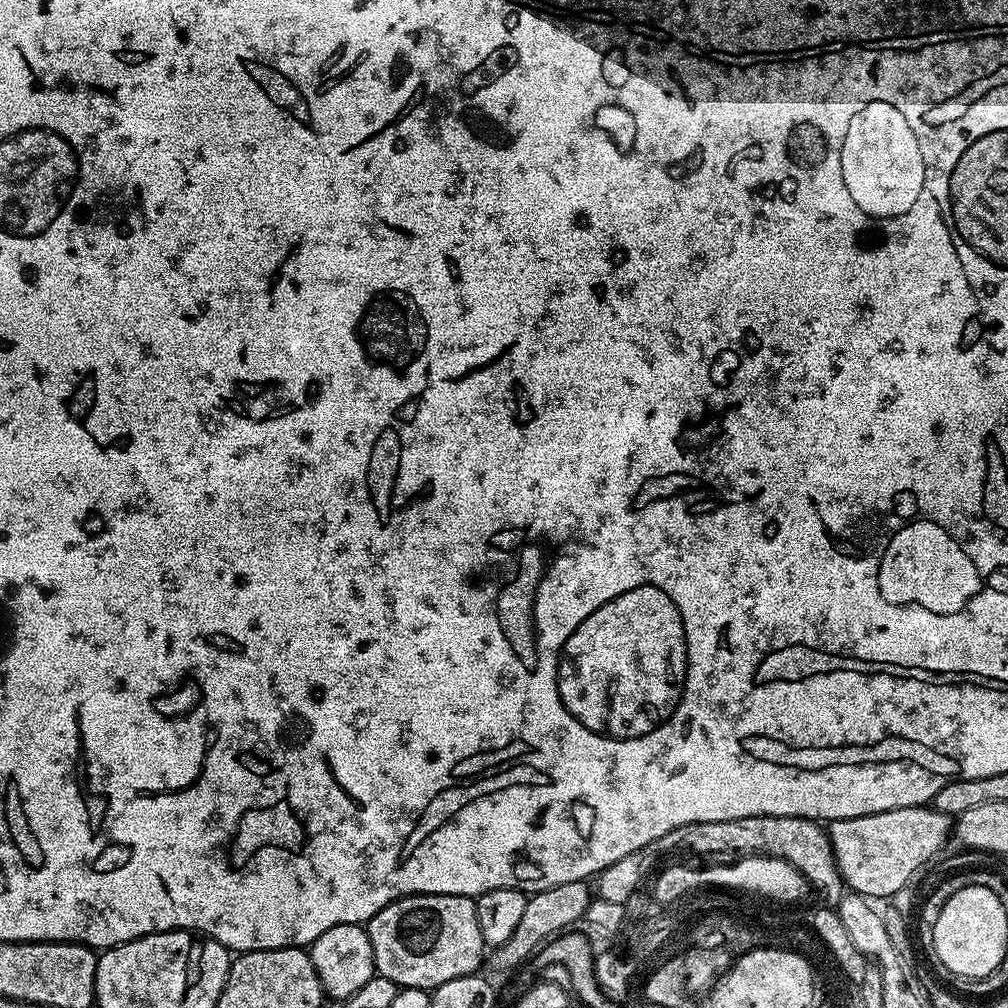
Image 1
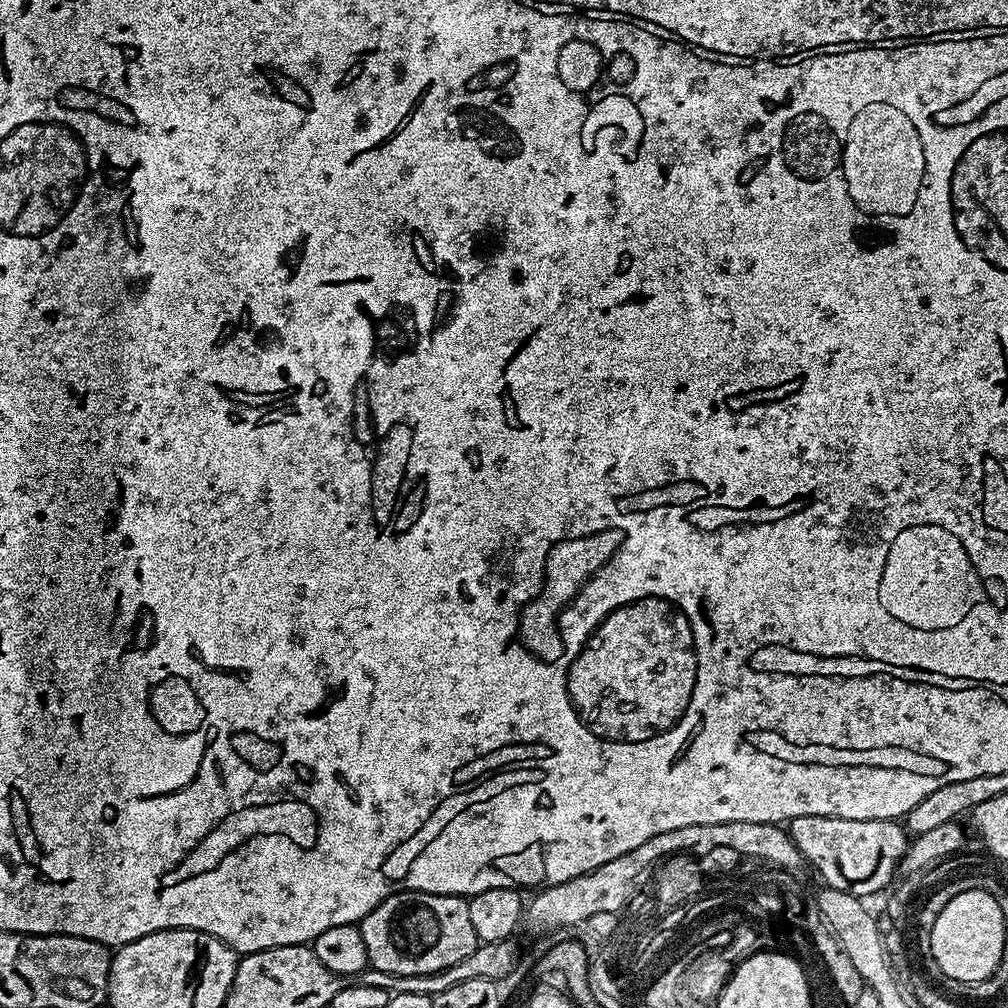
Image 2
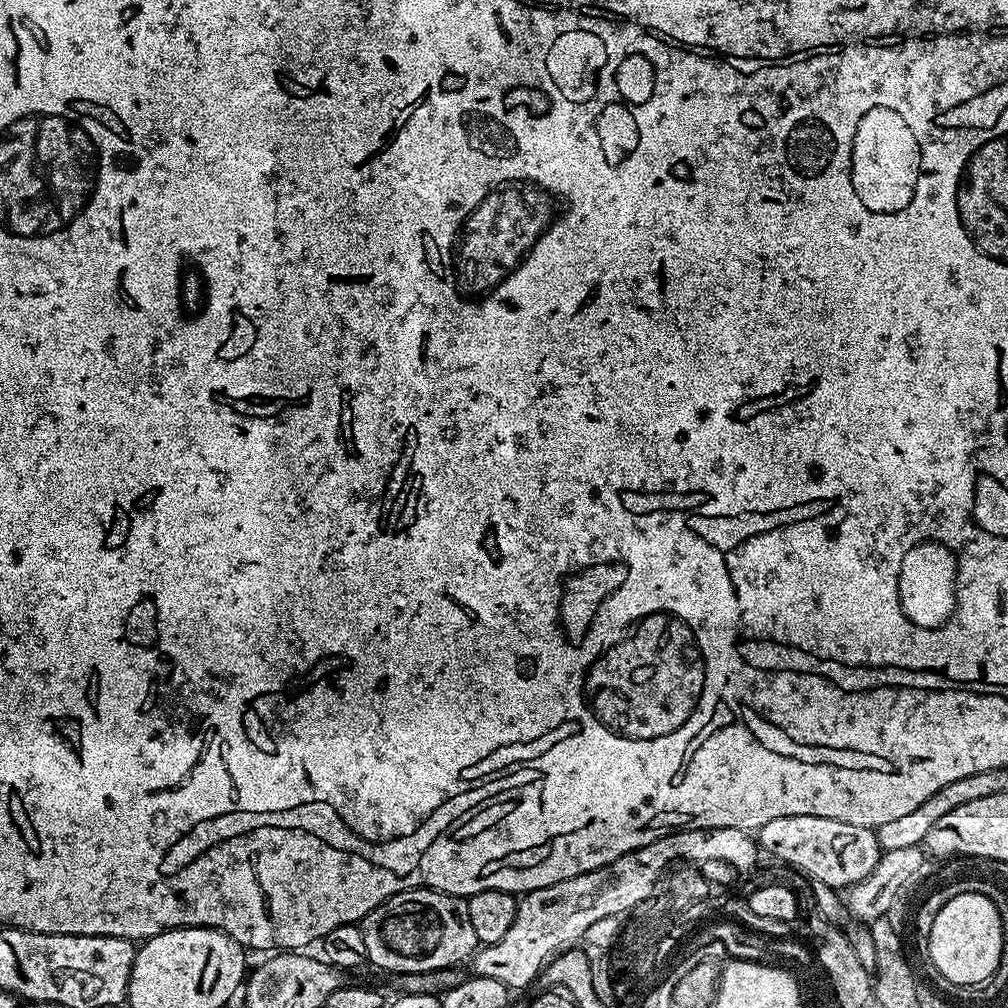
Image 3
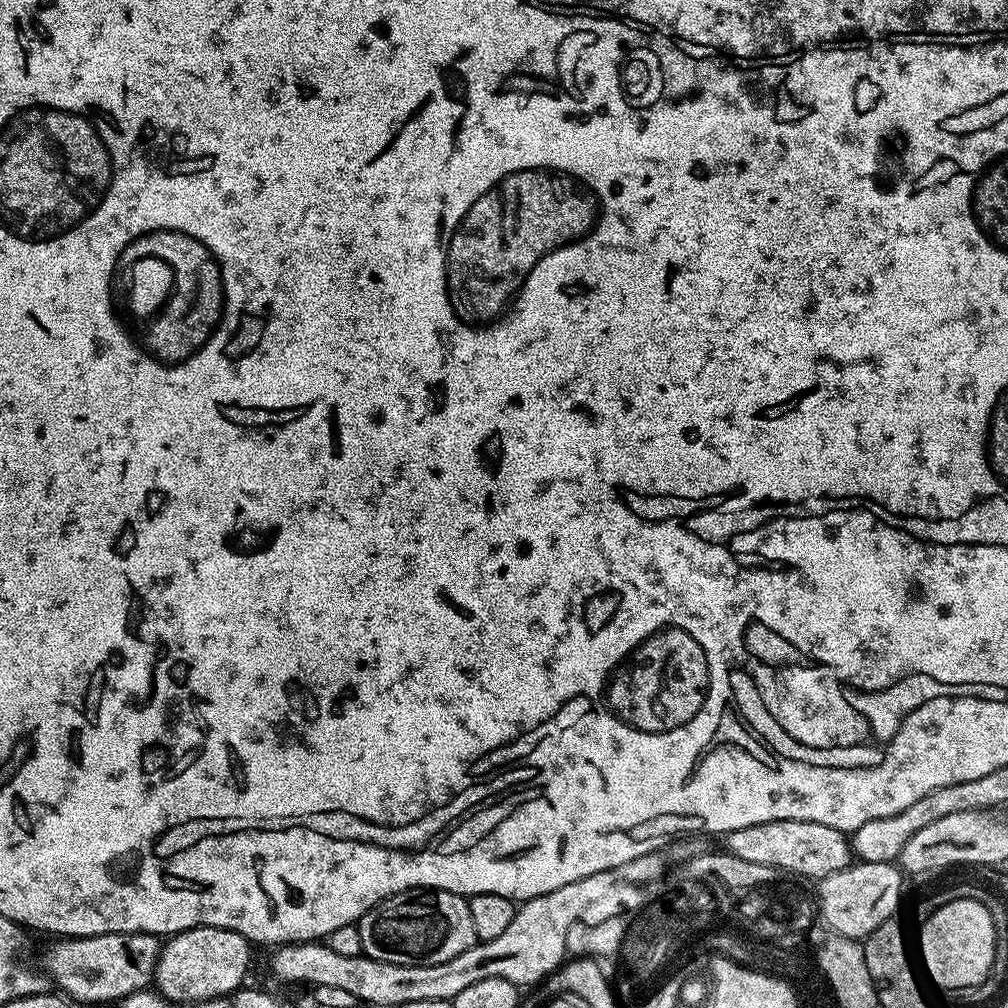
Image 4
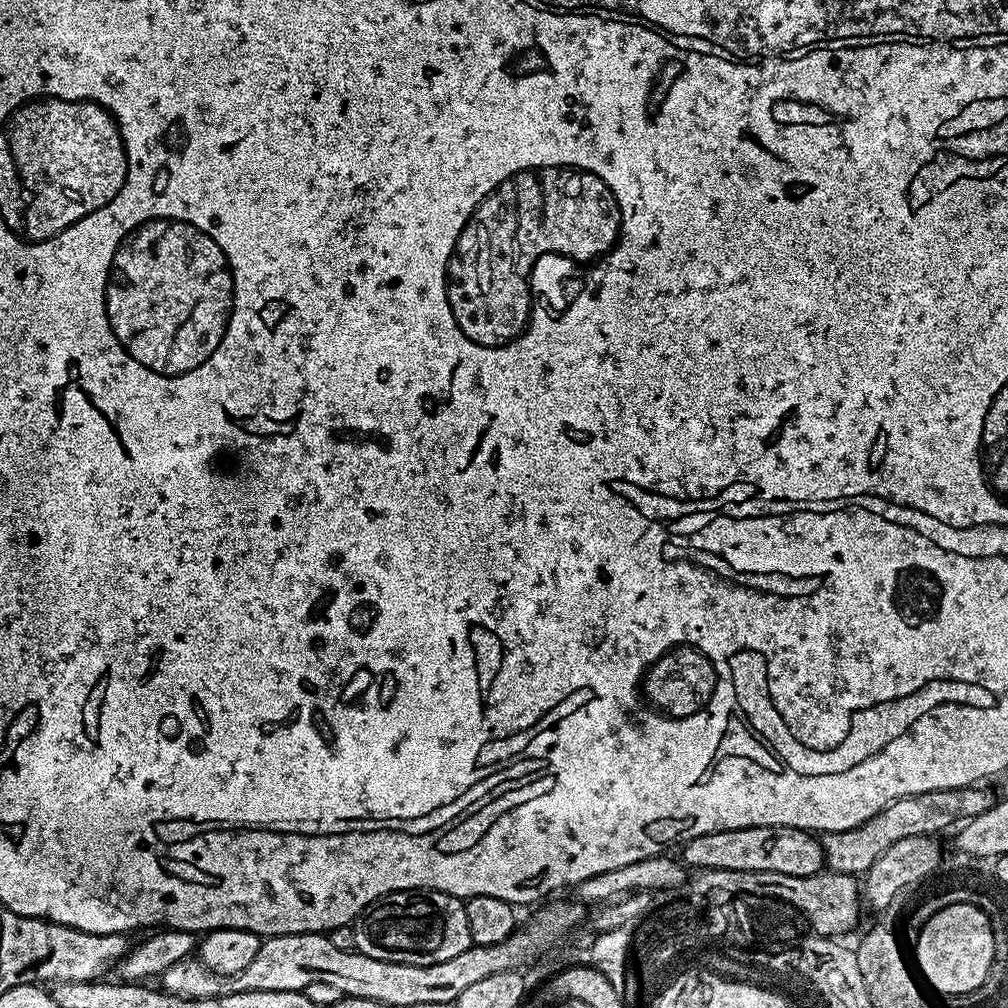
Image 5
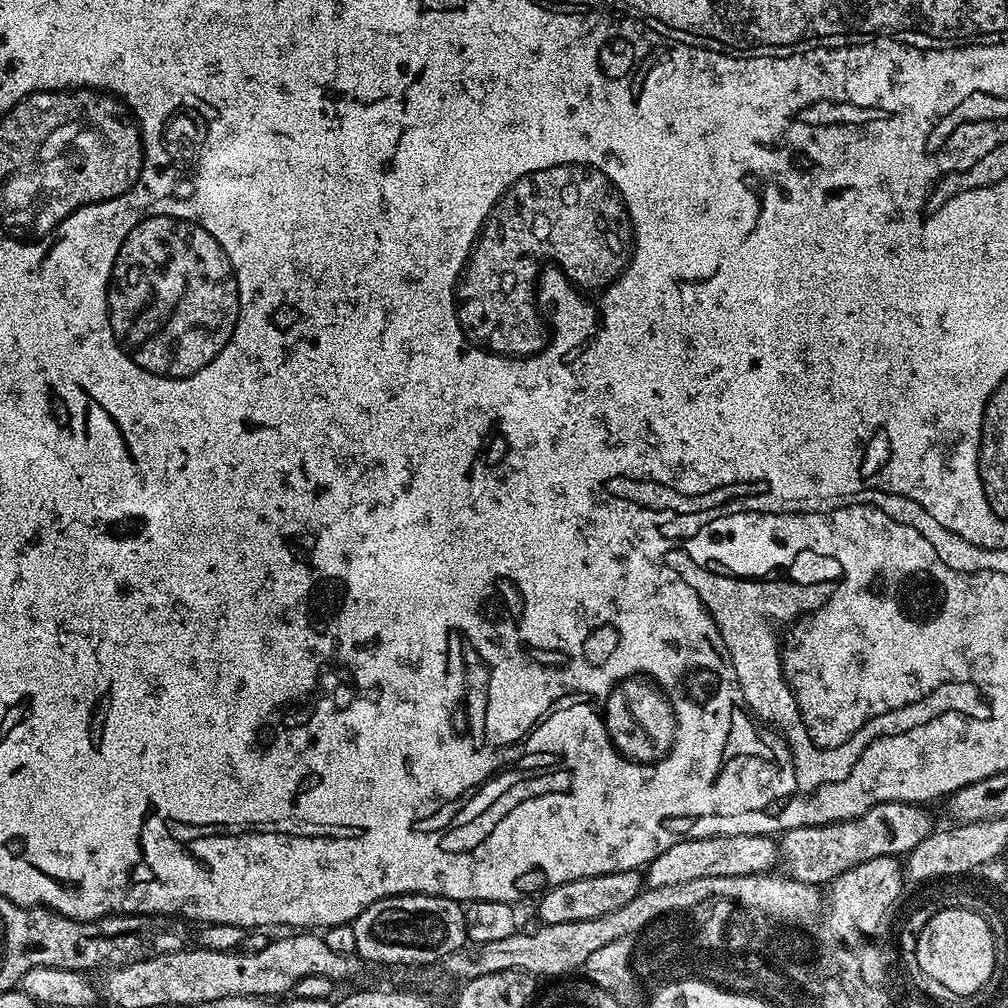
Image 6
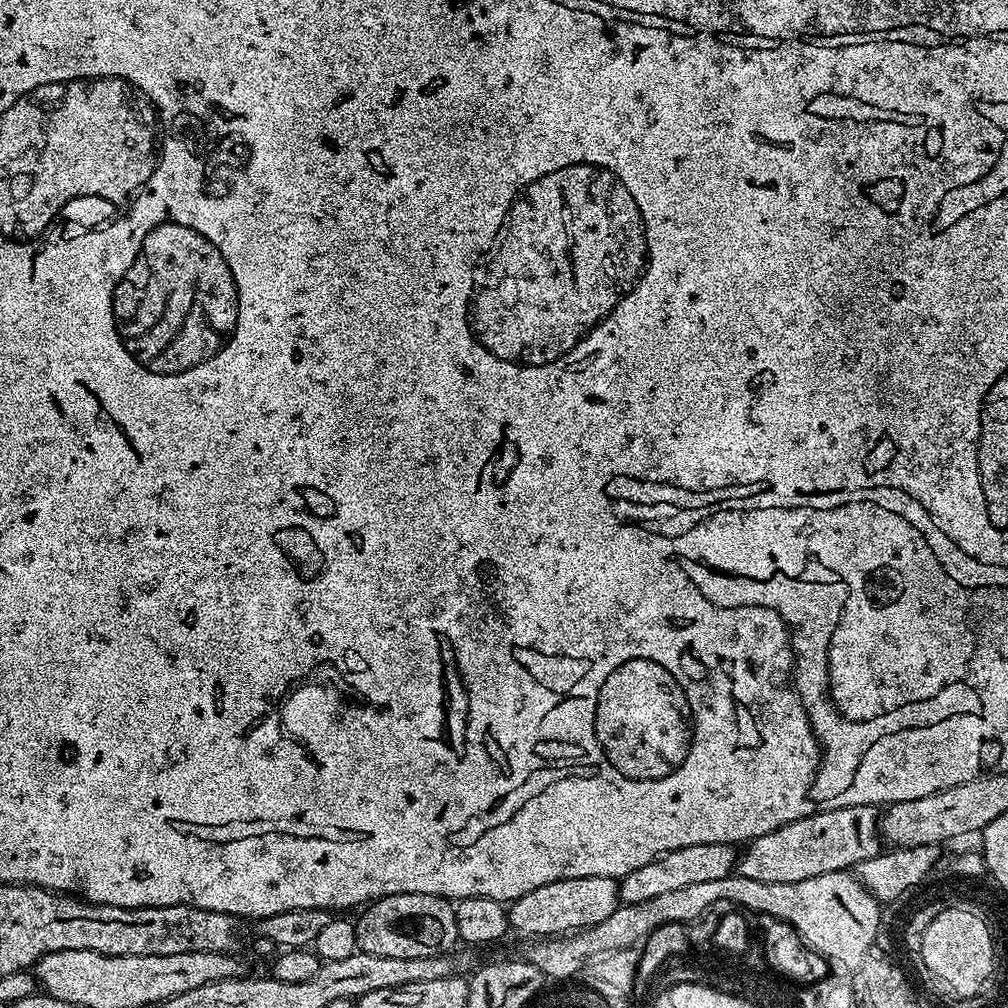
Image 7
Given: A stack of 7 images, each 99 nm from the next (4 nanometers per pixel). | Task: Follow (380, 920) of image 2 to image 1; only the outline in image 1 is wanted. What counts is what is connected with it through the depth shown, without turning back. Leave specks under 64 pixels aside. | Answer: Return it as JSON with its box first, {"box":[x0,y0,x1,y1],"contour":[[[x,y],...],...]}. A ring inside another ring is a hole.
{"box":[366,896,486,990],"contour":[[[402,896],[378,910],[378,914],[367,921],[366,931],[376,972],[400,988],[434,990],[454,978],[473,975],[486,956],[482,930],[478,930],[476,901],[470,896]]]}

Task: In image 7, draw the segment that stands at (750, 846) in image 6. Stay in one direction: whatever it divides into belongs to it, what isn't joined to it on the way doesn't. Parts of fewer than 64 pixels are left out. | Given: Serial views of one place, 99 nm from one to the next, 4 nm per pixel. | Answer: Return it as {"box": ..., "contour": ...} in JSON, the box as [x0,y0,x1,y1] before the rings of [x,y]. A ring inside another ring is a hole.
{"box":[619,844,737,905],"contour":[[[730,844],[682,846],[646,862],[646,866],[638,870],[630,870],[630,874],[619,877],[619,903],[625,905],[650,902],[650,898],[658,898],[669,890],[682,890],[682,886],[694,886],[694,882],[714,882],[718,878],[733,875],[737,864],[737,849]]]}

